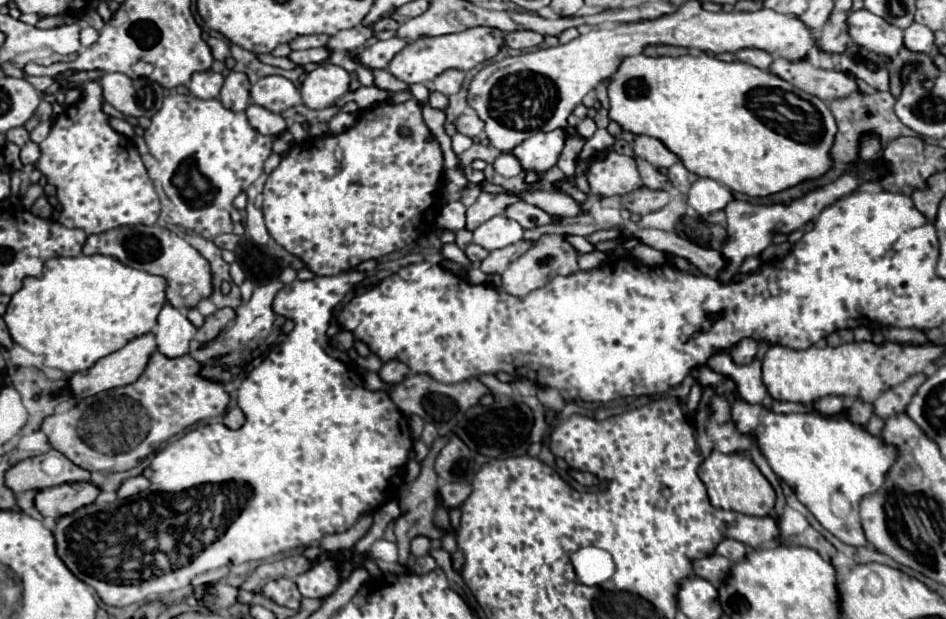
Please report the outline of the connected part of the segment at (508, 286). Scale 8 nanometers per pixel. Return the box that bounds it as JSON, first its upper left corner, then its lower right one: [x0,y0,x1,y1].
[502,234,578,298]

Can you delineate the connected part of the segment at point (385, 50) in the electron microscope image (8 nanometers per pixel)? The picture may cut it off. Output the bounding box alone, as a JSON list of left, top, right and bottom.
[352,38,406,68]

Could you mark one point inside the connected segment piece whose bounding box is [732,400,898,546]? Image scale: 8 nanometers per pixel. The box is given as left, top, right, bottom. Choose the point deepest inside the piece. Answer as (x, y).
(831, 465)

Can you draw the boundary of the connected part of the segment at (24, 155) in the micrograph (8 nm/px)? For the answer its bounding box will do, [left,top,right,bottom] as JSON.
[20,142,40,164]

